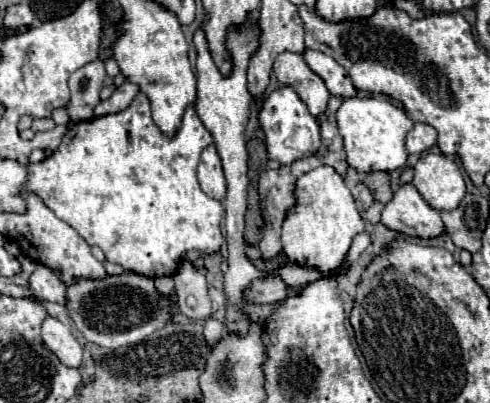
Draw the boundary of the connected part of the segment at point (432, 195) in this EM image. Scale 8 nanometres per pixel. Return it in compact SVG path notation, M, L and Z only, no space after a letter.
M424 153L414 165L412 185L436 211L456 209L466 193L460 167L446 155Z

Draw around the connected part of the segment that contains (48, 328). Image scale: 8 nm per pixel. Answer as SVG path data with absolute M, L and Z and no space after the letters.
M46 317L42 321L42 339L50 351L58 355L58 359L68 367L80 367L82 363L82 347L72 335L72 331L58 319Z

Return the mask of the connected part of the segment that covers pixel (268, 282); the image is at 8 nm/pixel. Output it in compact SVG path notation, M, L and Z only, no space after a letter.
M268 275L264 279L256 279L252 287L244 289L244 299L246 303L254 305L276 305L282 303L286 297L290 297L294 289L282 281L280 275Z

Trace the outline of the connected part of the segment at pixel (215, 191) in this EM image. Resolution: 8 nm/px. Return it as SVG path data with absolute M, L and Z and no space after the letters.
M214 145L202 151L200 165L198 165L198 181L200 181L202 191L210 195L212 199L222 201L226 197L226 179L222 173L222 161Z

